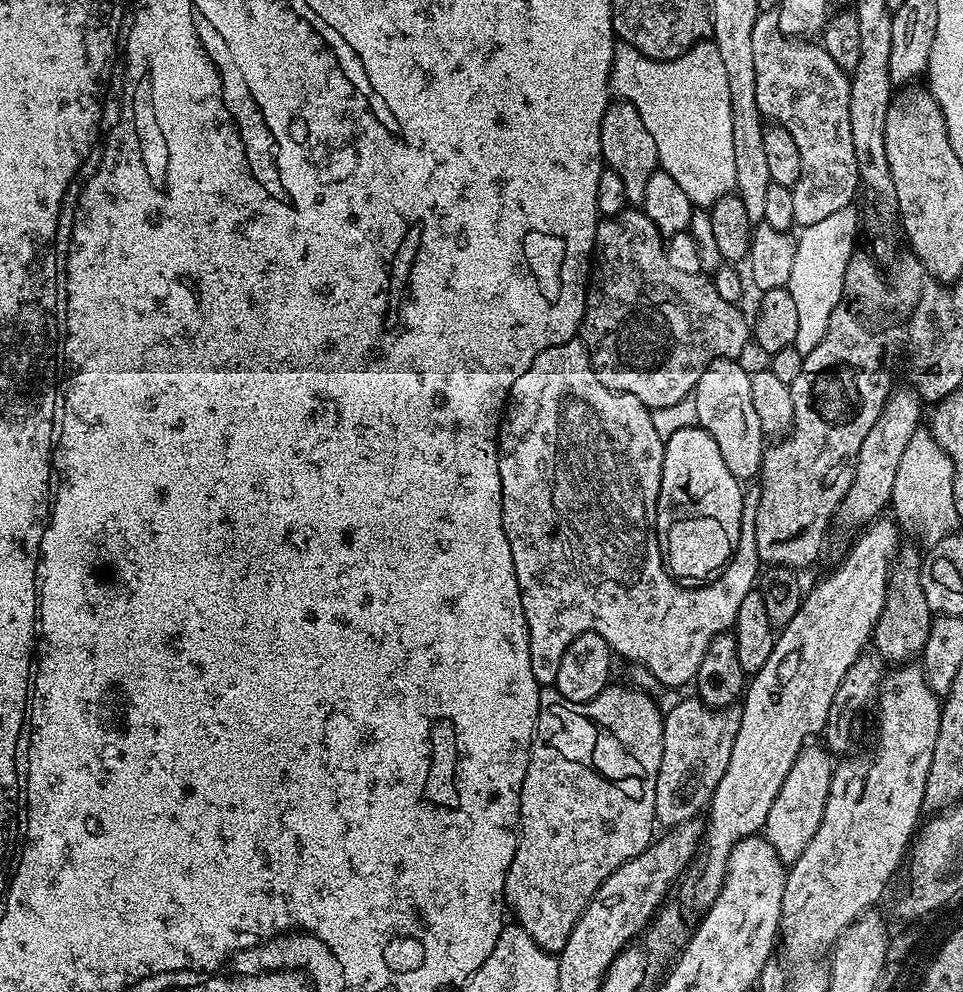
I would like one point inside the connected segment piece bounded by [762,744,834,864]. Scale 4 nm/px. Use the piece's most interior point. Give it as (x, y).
(794, 818)

